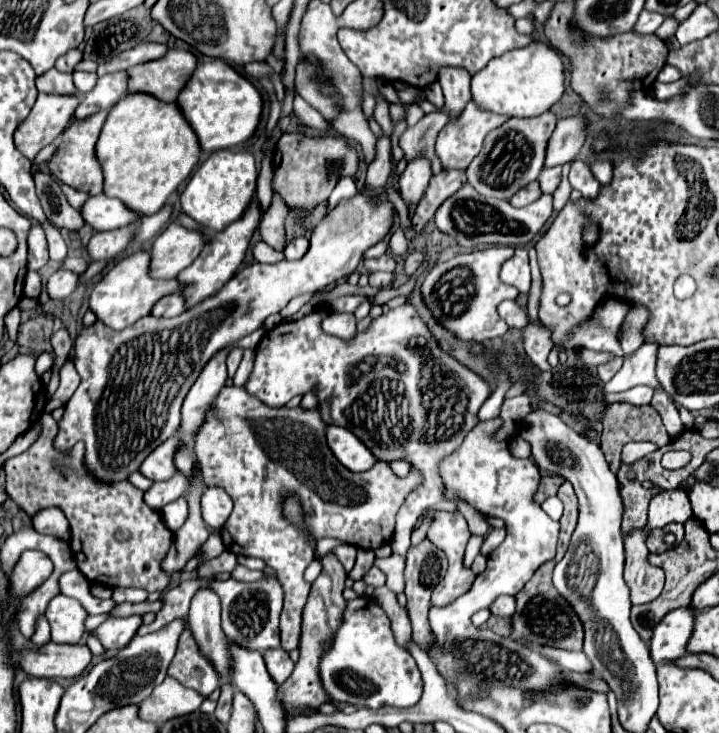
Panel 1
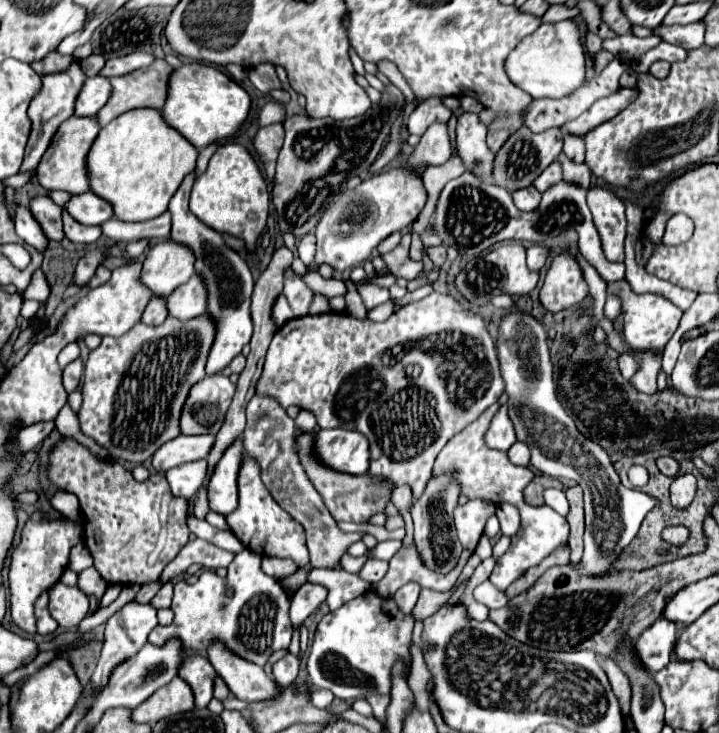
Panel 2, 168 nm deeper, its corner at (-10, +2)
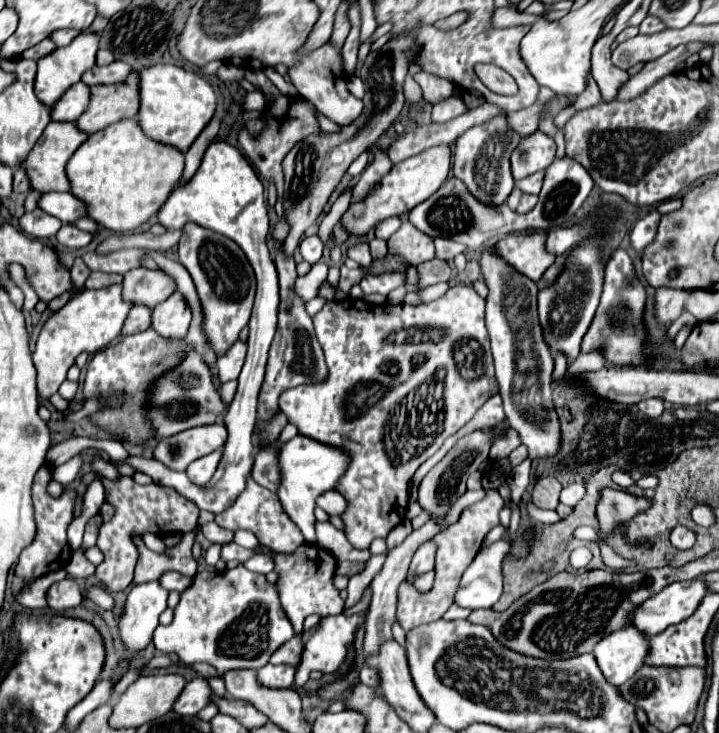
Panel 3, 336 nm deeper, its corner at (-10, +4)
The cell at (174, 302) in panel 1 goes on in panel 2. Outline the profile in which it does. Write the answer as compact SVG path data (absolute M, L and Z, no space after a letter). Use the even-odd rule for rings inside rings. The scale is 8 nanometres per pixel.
M152 297L142 313L142 323L144 325L160 325L164 319L168 317L168 309L166 309L166 301L162 297Z

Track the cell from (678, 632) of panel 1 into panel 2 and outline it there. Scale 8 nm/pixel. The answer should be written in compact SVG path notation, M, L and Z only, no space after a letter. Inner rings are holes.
M660 619L652 623L638 639L634 639L634 655L648 673L656 673L668 665L676 639L678 625Z

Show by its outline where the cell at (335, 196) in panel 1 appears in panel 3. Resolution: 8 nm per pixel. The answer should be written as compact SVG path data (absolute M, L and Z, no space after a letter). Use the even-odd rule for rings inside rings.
M368 151L362 153L348 168L349 175L360 175L368 165Z

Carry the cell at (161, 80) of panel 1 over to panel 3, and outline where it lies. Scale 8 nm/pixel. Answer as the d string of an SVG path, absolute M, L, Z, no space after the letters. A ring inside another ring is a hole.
M130 71L126 81L92 87L88 111L76 121L78 127L92 135L120 119L136 117L140 109L140 73Z

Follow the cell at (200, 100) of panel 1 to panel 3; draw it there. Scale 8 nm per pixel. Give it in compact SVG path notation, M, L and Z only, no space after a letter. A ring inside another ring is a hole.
M154 65L140 71L140 101L138 121L144 133L156 141L164 141L188 151L188 147L196 141L216 113L220 97L212 83L192 71L186 71L178 65Z

